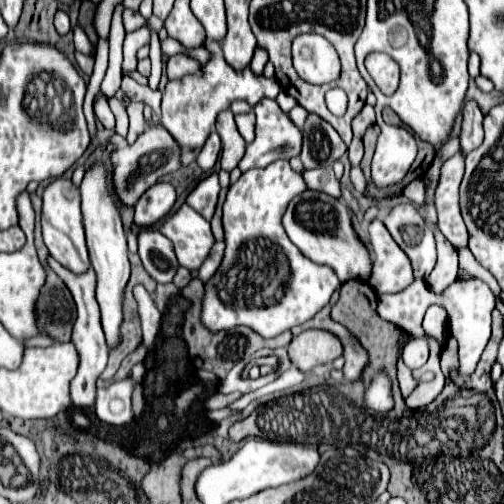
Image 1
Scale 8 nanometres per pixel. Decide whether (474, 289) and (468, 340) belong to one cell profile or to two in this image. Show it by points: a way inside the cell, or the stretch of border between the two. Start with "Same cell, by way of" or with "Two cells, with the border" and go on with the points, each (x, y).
Same cell, by way of (469, 314)

